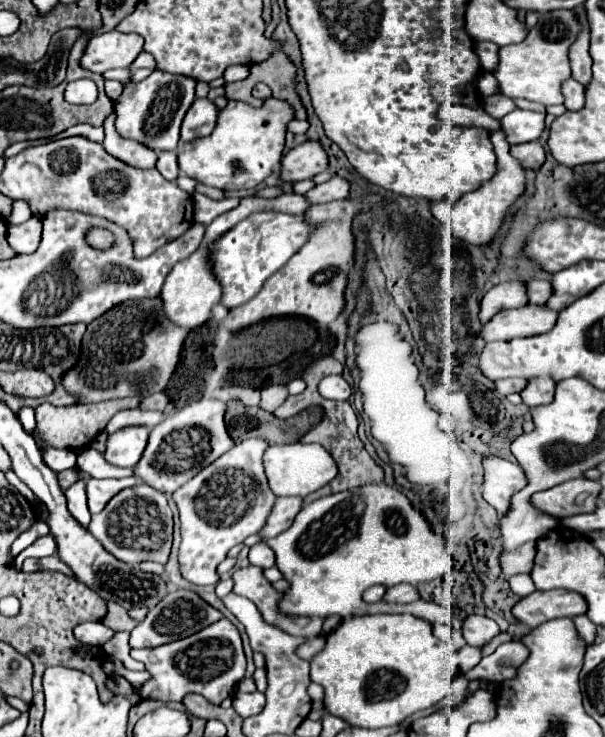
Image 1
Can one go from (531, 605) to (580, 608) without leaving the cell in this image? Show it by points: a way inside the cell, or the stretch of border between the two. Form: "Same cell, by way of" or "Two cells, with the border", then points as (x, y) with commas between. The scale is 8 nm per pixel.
Same cell, by way of (555, 610)

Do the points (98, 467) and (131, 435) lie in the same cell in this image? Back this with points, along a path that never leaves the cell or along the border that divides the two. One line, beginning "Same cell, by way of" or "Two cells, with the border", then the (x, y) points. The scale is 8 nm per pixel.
Two cells, with the border (104, 455), (104, 458), (114, 466), (122, 468), (134, 468)

